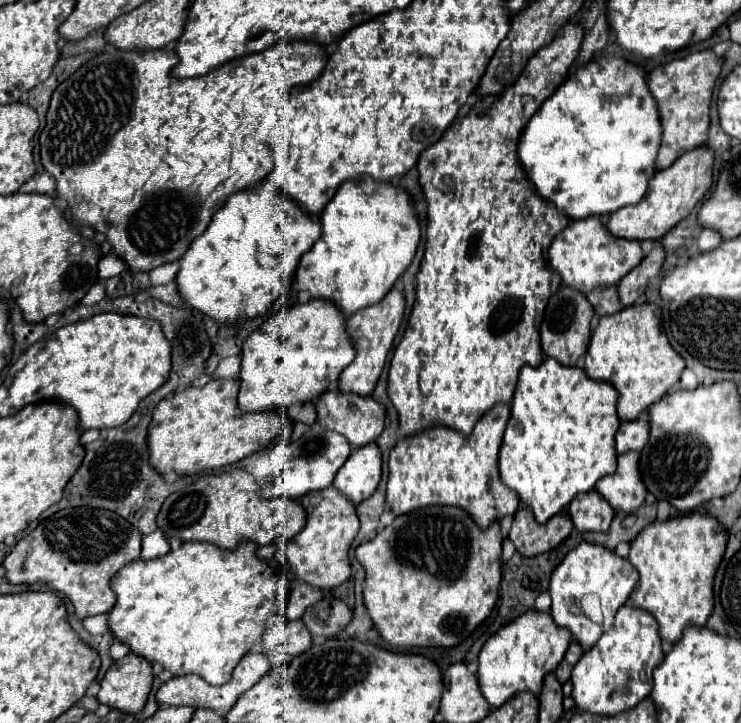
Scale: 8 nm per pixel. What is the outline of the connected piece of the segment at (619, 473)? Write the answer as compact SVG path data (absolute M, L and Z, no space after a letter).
M638 452L618 456L616 472L600 478L596 490L604 500L610 502L610 506L614 506L614 510L638 510L648 494L638 470Z

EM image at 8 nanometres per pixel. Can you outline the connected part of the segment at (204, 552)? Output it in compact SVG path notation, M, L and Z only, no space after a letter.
M184 542L178 550L164 554L162 558L154 558L154 560L136 560L126 564L118 574L114 574L110 586L118 596L116 606L110 610L110 620L108 626L114 632L116 638L120 638L124 644L130 646L130 650L142 658L146 658L152 664L162 664L166 670L172 670L176 676L184 676L184 674L198 674L202 676L206 682L210 684L226 684L232 678L232 670L236 668L236 664L242 660L242 656L246 652L250 652L252 646L256 646L262 640L264 628L266 628L266 620L270 618L272 612L278 612L278 576L274 572L274 568L270 564L266 564L262 558L256 556L258 544L254 542L240 542L234 550L224 550L220 546L214 546L210 542Z

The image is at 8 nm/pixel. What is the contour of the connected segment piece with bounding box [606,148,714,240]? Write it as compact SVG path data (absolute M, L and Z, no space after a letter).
M694 148L682 154L670 168L658 170L648 184L646 196L634 204L616 210L610 214L606 228L620 238L626 240L660 240L666 232L670 232L680 220L684 220L694 206L706 196L712 186L712 168L714 168L714 152L710 148Z

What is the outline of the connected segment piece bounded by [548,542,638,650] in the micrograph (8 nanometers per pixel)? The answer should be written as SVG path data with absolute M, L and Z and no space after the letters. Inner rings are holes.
M580 542L574 550L570 550L564 556L564 560L552 572L552 580L550 580L550 588L548 588L552 594L550 614L558 626L568 628L572 632L574 640L582 642L582 648L588 650L602 636L602 632L604 632L602 626L612 626L616 610L628 600L636 582L638 582L638 570L626 558L620 558L616 552L608 550L606 546ZM588 592L594 592L602 598L602 610L604 610L602 624L594 624L590 618L584 616L584 612L580 608L580 598Z

